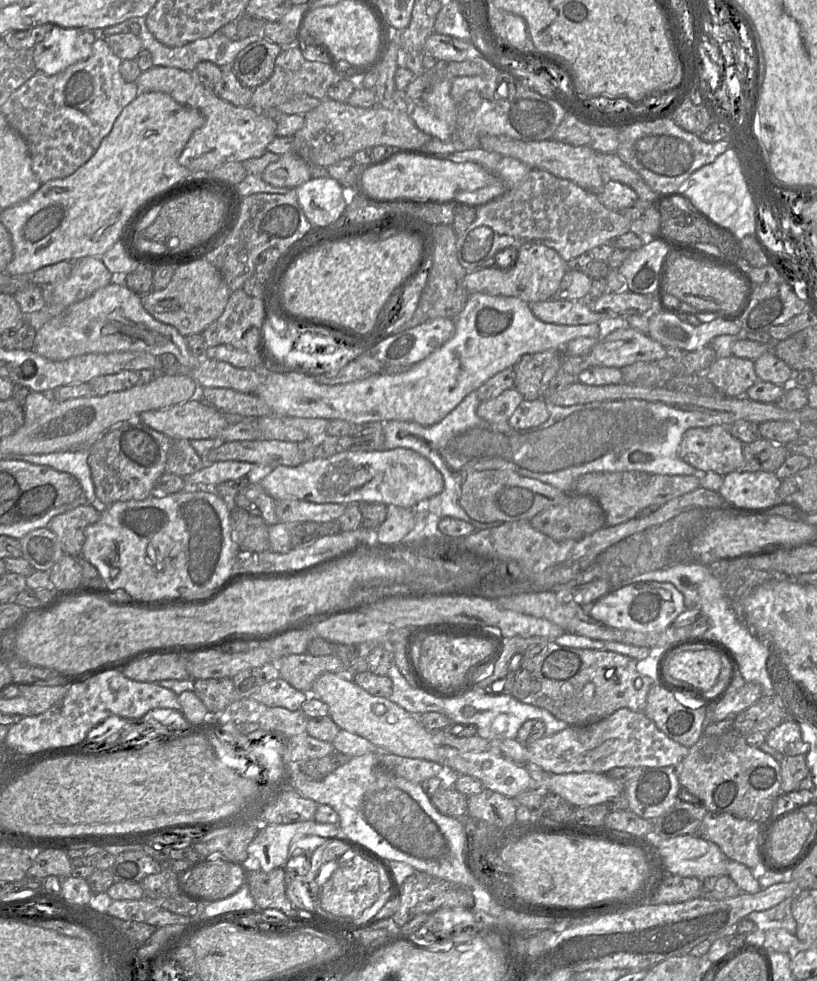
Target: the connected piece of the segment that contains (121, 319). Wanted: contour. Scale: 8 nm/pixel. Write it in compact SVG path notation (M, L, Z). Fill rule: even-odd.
M114 283L98 289L46 322L37 331L31 350L52 361L89 353L125 351L146 351L154 356L171 353L185 368L196 368L202 360L189 351L186 337L175 327L156 320L145 310L138 294L125 285Z

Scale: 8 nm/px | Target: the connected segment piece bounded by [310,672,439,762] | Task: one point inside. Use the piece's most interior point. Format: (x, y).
(380, 719)

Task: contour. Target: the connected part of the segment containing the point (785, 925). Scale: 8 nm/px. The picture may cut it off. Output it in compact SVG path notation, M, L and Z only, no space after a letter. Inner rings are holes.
M783 900L778 905L759 912L752 912L743 919L752 920L756 929L767 932L771 929L785 929L791 934L796 934L797 923L793 919L790 900Z

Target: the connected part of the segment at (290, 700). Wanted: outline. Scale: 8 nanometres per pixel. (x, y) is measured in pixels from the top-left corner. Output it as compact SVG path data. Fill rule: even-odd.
M278 678L265 682L250 697L270 706L282 707L289 711L297 711L301 705L309 698L309 693L305 693L290 686L284 679Z

